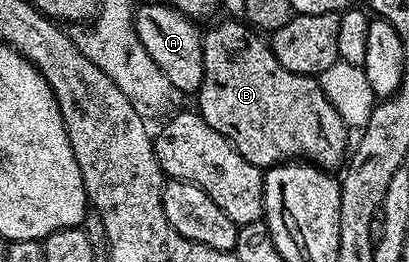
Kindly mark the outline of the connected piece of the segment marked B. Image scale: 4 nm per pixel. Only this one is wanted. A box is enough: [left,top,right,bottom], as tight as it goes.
[196,20,348,172]

